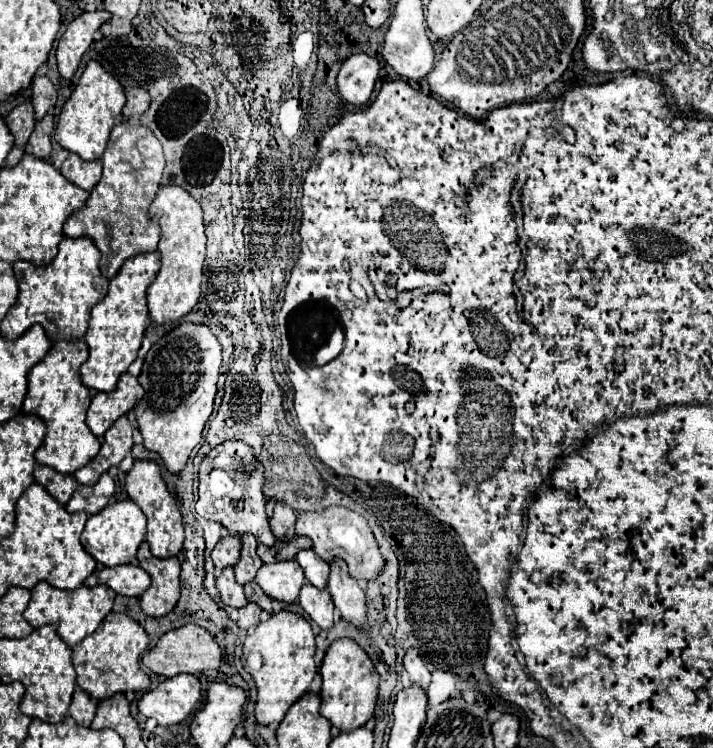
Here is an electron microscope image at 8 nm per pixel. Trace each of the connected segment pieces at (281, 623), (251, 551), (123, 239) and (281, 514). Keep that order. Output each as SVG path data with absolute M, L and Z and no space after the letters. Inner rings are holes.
M293 612L271 614L269 620L261 622L243 642L241 652L243 668L253 676L257 686L255 702L255 722L261 726L279 724L289 710L303 694L307 694L313 676L317 674L315 666L315 636L311 624Z
M245 536L243 538L243 548L241 548L241 560L233 568L235 576L237 576L237 582L241 586L247 584L247 582L253 582L261 566L263 566L263 562L257 556L257 540L255 540L255 536Z
M119 122L111 130L101 162L103 176L99 184L91 190L87 204L75 212L75 216L67 218L63 234L67 238L91 238L101 252L99 270L107 280L111 280L127 258L157 250L159 224L149 218L149 206L161 186L165 158L161 142L149 128Z
M277 504L271 518L271 532L279 542L289 542L295 538L295 520L297 514L293 508L287 508L285 504Z

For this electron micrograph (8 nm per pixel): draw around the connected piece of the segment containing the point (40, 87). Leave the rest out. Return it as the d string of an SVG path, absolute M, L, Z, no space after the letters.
M35 76L31 86L31 102L35 106L35 120L41 120L55 106L57 92L47 76Z

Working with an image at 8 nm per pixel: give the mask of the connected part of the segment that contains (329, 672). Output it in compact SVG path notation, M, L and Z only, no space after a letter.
M337 640L325 654L321 666L321 708L319 712L341 732L351 732L355 728L365 726L373 718L375 702L377 702L377 686L379 674L371 662L371 658L353 642L353 640Z

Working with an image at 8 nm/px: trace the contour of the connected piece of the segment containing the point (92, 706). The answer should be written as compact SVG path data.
M75 690L73 694L73 700L71 700L71 706L69 706L69 716L81 724L81 726L91 726L93 718L95 718L95 710L97 710L97 704L83 692L83 690Z

